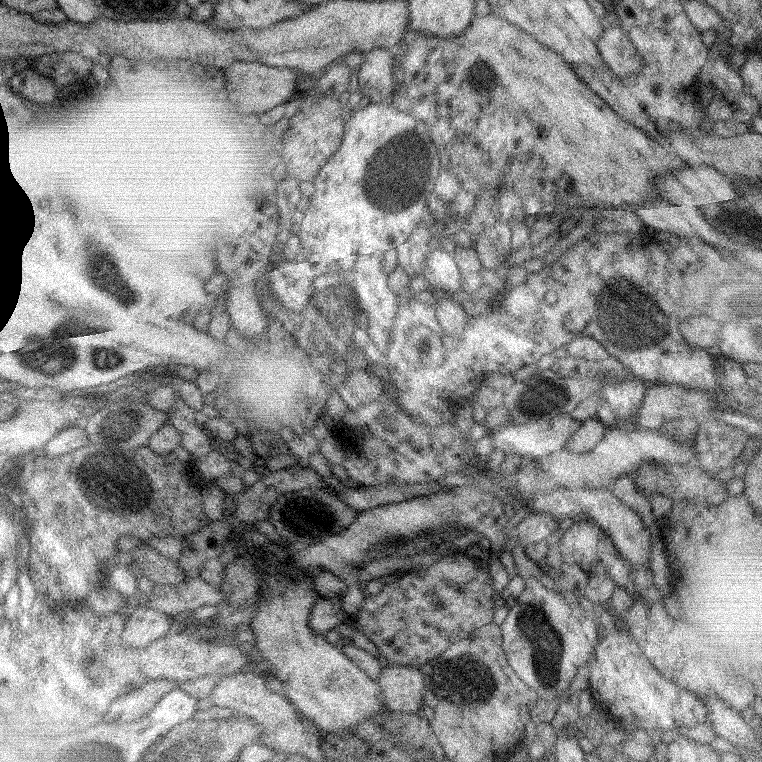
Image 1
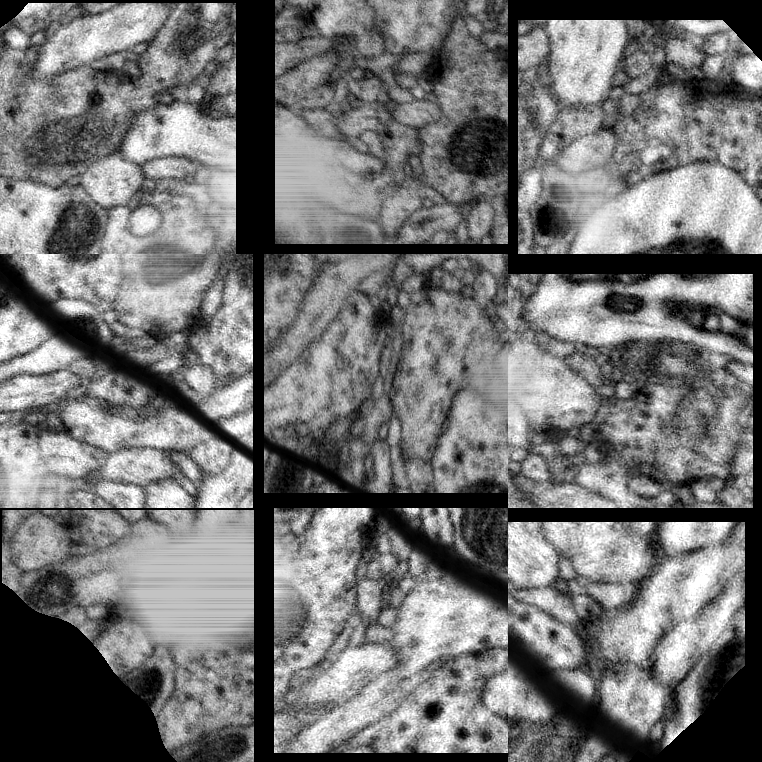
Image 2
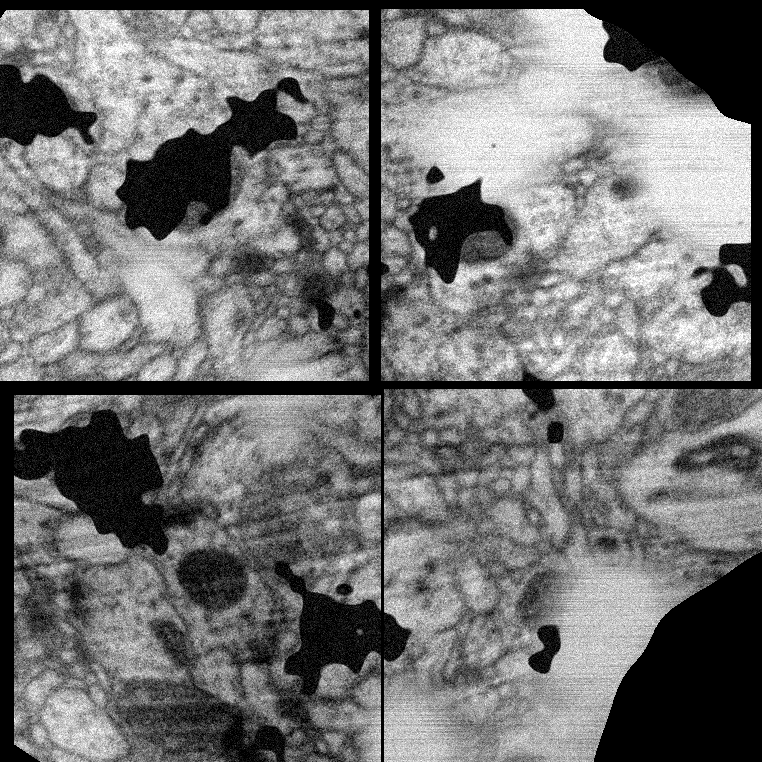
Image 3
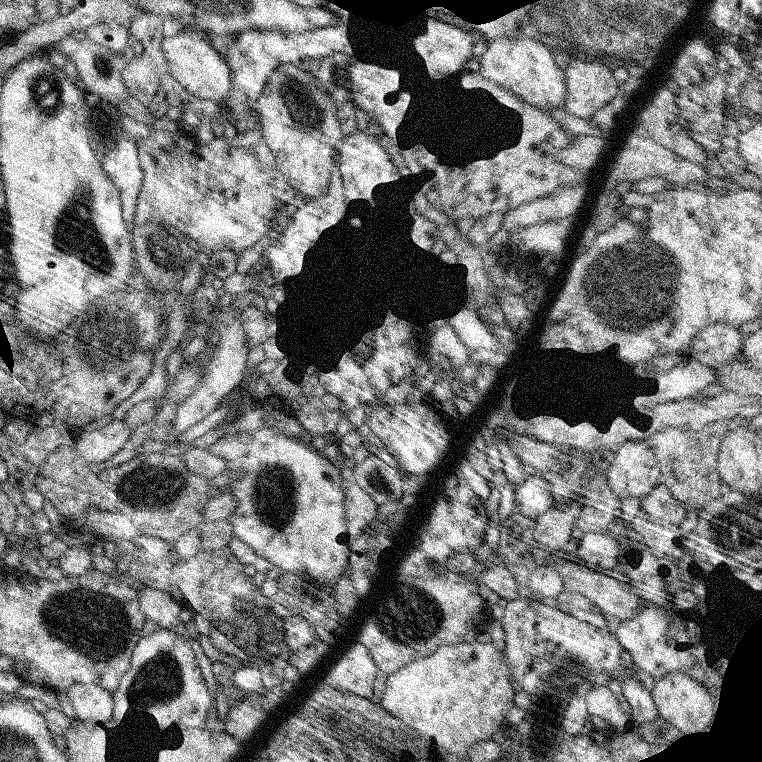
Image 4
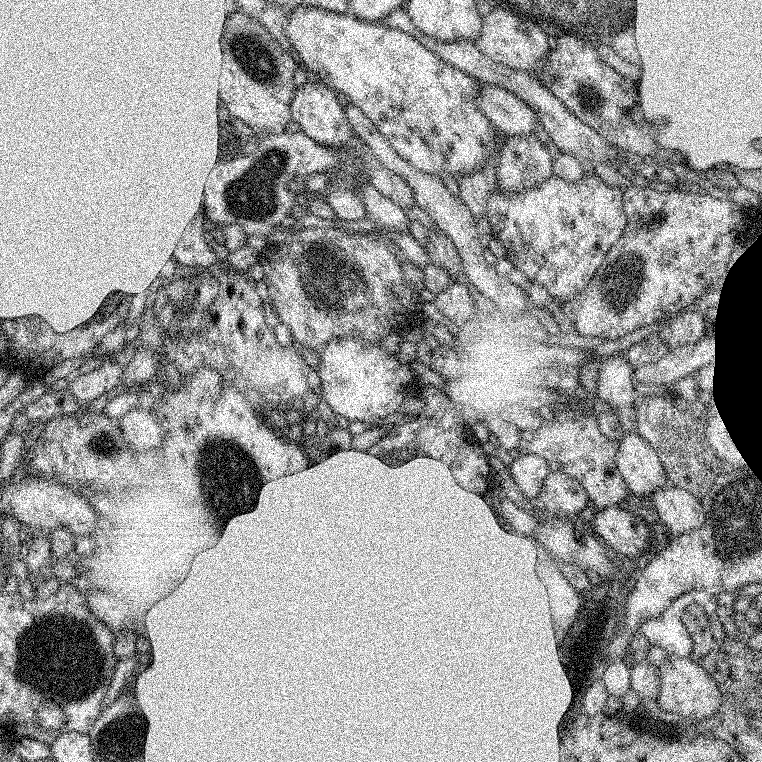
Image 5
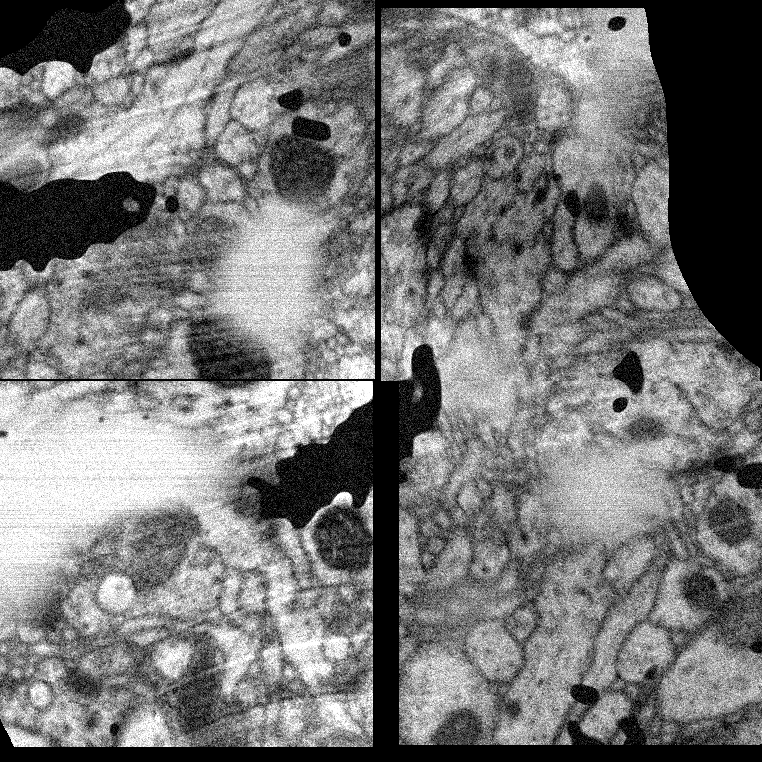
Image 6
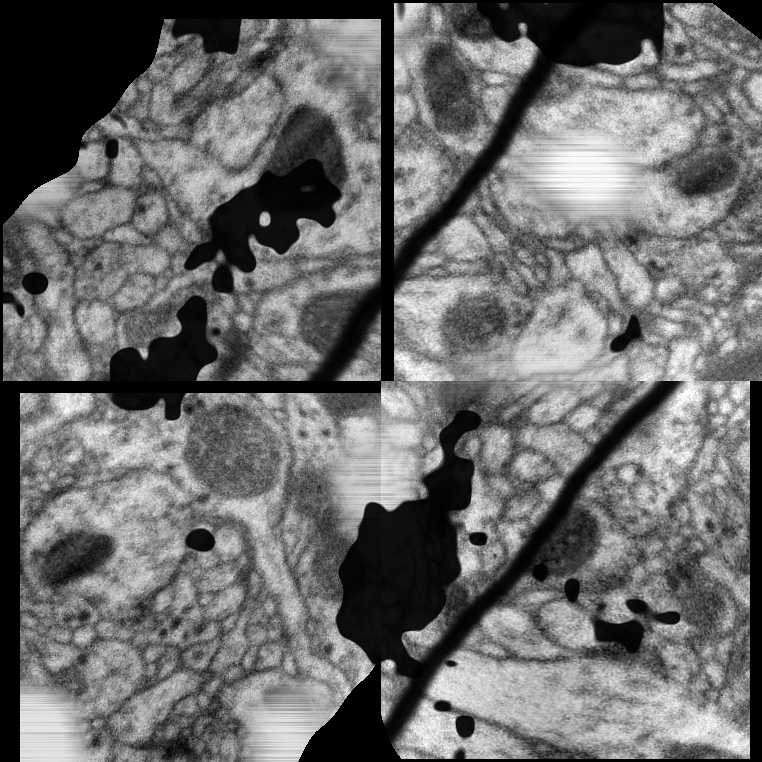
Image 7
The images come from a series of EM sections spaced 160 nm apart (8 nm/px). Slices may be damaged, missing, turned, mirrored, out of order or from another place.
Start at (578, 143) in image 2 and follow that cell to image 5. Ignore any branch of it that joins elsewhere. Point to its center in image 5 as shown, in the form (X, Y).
(90, 388)

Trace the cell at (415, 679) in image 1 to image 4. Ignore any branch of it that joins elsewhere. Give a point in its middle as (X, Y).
(350, 668)

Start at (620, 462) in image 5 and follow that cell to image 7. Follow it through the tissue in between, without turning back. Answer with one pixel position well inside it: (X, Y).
(98, 323)

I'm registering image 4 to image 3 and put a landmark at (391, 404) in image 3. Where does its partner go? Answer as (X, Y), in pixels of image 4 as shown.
(389, 436)

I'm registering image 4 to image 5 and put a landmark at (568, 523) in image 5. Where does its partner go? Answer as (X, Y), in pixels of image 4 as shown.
(562, 552)

